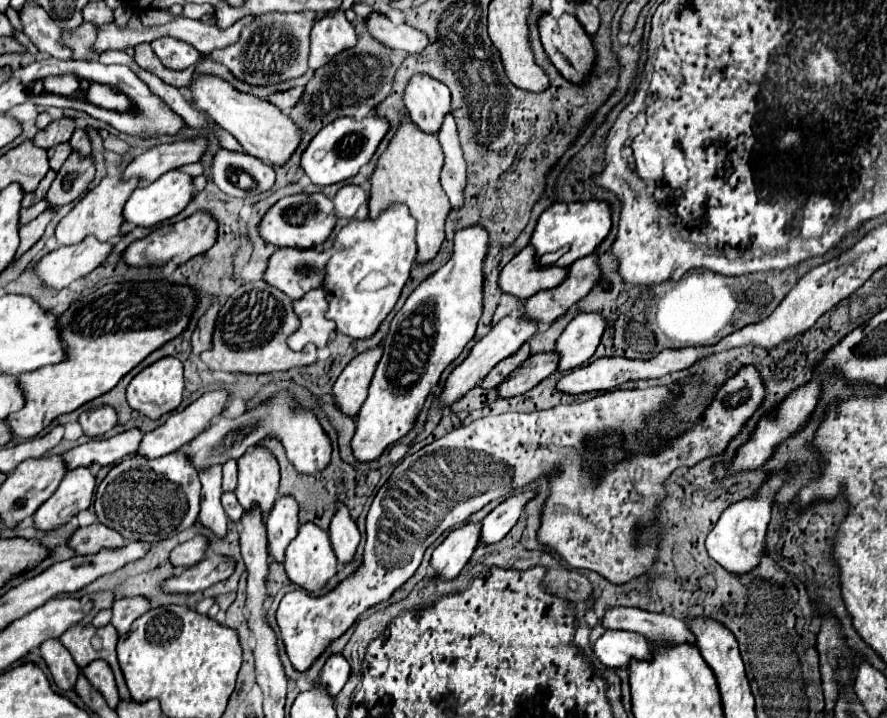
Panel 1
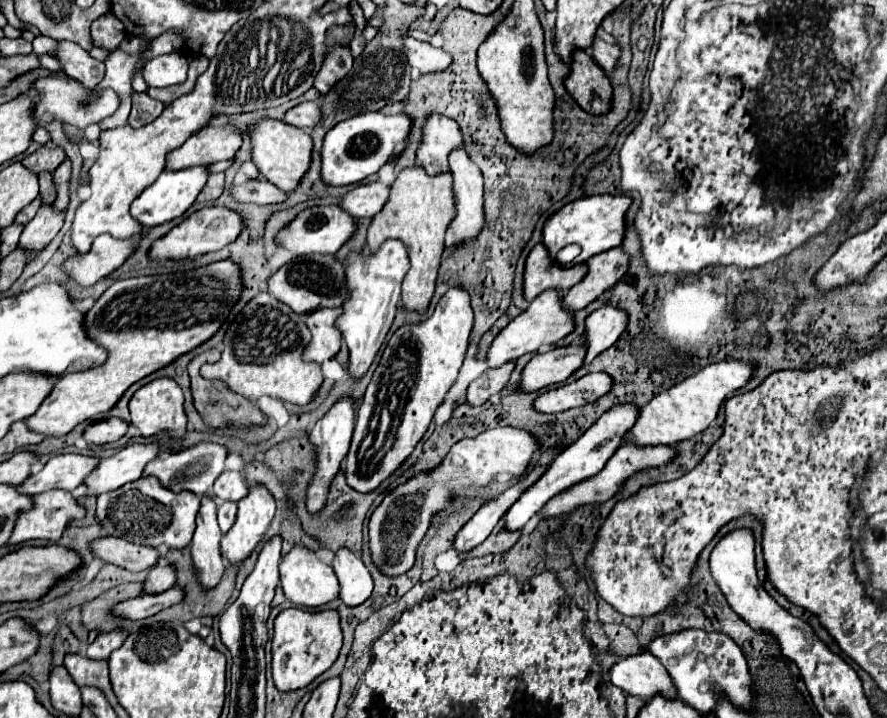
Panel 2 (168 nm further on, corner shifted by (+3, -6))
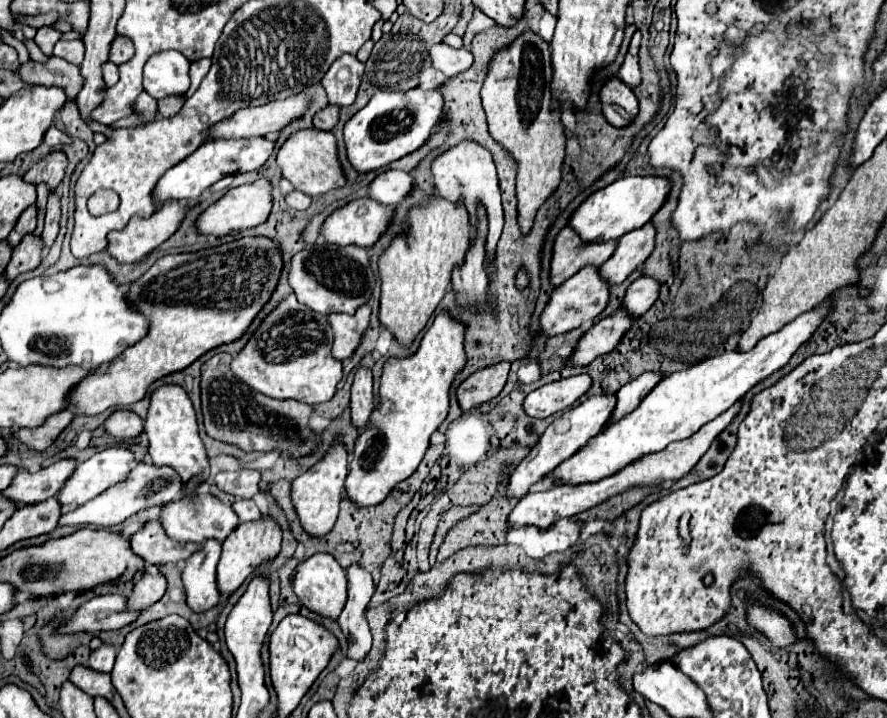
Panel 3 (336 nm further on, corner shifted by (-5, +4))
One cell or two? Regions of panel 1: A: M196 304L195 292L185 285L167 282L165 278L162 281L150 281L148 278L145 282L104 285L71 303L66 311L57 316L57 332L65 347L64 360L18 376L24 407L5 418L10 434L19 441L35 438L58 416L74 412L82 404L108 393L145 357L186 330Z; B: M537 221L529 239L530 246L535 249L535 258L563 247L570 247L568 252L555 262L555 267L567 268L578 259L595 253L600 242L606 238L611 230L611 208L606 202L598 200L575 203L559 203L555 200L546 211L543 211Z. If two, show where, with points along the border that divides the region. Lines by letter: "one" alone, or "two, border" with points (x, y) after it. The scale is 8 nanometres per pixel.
A: one
B: one

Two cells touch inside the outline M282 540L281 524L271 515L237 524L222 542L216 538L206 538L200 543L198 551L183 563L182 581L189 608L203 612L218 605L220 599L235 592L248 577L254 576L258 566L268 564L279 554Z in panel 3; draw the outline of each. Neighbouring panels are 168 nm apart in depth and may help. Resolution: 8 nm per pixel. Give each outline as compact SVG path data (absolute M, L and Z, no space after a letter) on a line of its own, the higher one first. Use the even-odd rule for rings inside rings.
M265 515L256 521L239 523L222 541L222 552L217 567L217 585L220 593L227 596L235 592L248 577L256 574L258 566L268 564L279 554L283 540L281 524L271 515Z
M206 538L200 548L188 557L182 568L189 608L203 612L219 604L224 598L217 585L217 567L222 552L222 542Z

